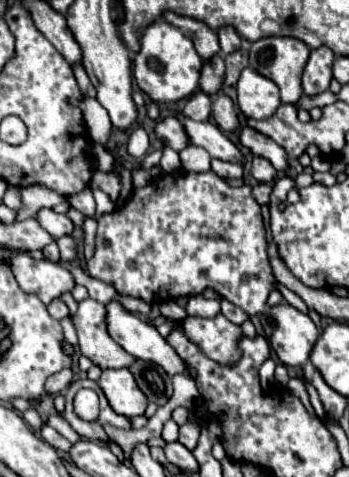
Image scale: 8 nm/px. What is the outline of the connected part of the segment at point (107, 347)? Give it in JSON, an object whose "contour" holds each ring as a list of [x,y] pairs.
{"contour":[[[95,299],[79,303],[77,313],[73,315],[73,325],[79,335],[79,349],[93,361],[93,365],[101,369],[131,367],[135,363],[135,357],[111,339],[107,333],[105,315],[105,303],[99,303]]]}

